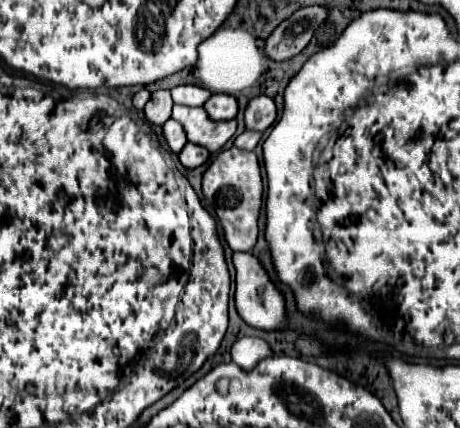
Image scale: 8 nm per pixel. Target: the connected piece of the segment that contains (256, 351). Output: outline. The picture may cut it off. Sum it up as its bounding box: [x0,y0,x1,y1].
[231,337,271,371]

